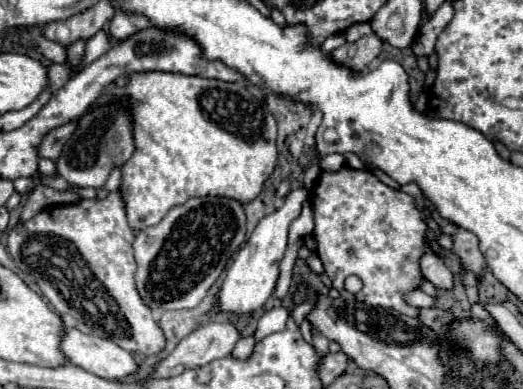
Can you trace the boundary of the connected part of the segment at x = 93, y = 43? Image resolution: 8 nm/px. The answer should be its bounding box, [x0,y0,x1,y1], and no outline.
[73,29,111,69]

